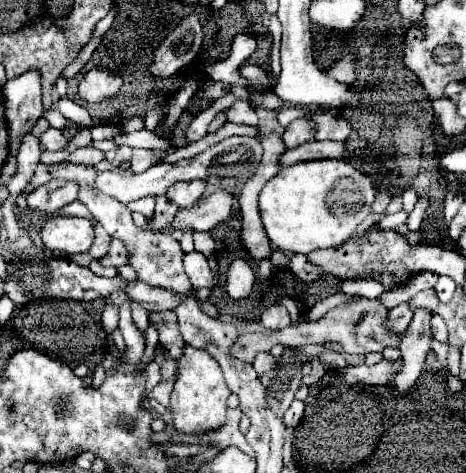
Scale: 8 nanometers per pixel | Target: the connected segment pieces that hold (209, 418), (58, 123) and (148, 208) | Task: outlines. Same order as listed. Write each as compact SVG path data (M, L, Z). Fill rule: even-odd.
M186 346L184 356L178 360L178 374L176 374L174 392L172 392L172 406L170 406L172 426L182 434L194 434L194 436L204 436L208 432L220 430L226 422L228 396L230 396L230 390L214 358L210 358L206 350Z
M48 109L44 110L43 117L49 122L49 124L58 129L63 130L67 125L67 120L62 116L58 110Z
M146 196L142 200L130 202L127 207L132 212L142 212L146 216L146 214L152 214L154 212L154 202L156 202L156 196Z

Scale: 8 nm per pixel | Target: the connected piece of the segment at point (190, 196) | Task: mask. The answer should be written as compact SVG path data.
M190 180L190 182L178 182L170 186L166 192L168 200L172 200L176 206L192 206L196 200L200 200L206 192L204 180Z

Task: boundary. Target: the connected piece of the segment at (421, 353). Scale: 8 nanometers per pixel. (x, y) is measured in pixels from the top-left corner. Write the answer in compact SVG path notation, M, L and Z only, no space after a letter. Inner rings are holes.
M416 308L414 318L406 330L406 338L402 340L400 352L402 352L402 362L404 368L396 374L394 380L394 390L398 394L406 394L420 378L424 370L424 360L430 352L430 318L432 314L426 308Z

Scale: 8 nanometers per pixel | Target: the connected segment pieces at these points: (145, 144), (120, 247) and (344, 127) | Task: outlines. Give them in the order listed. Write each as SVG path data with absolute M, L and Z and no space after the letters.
M138 130L132 134L114 134L112 140L118 146L130 146L130 148L150 148L150 150L172 150L172 146L168 144L168 140L156 136L150 130Z
M112 240L108 254L106 254L104 258L100 258L100 262L102 262L102 266L120 268L120 266L124 266L124 264L130 264L128 258L130 258L130 252L128 252L126 244L124 244L122 240Z
M334 110L330 112L322 112L322 114L314 114L312 116L314 122L318 124L318 132L316 132L316 140L336 140L336 142L344 142L350 134L350 124Z

